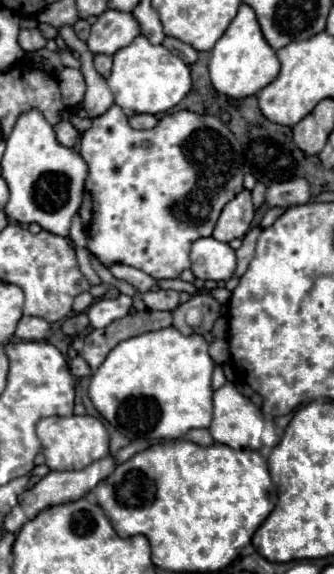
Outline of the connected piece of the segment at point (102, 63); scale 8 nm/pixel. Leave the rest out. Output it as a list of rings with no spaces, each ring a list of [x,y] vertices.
[[[97,54],[97,56],[95,56],[95,70],[97,70],[103,78],[109,78],[109,72],[111,72],[111,56],[107,56],[107,54]]]

